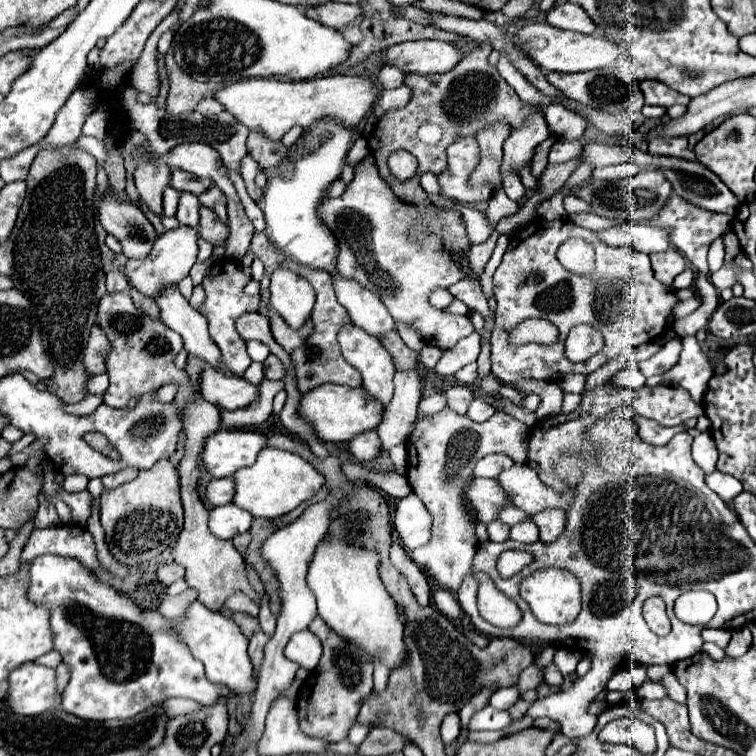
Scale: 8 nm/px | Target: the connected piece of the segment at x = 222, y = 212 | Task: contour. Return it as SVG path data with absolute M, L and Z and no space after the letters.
M217 185L209 187L209 191L203 191L199 201L201 201L201 205L213 209L223 223L227 223L227 199L225 199L223 191Z

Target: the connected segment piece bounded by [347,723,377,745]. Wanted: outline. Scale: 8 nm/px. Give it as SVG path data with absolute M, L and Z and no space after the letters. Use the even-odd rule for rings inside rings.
M357 723L351 731L349 731L349 741L351 743L355 743L355 745L361 745L363 743L363 739L367 737L367 733L373 729L373 727L377 727L377 723Z

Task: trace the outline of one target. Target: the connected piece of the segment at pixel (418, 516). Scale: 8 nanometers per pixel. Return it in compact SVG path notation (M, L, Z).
M415 493L401 499L395 511L395 519L393 519L401 545L407 551L413 551L425 545L429 539L427 535L431 535L431 521L433 521L431 513L427 511L423 501Z

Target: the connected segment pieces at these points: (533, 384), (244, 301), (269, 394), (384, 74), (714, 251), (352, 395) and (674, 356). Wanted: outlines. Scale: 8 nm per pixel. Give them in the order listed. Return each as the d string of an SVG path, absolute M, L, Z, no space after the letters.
M517 379L515 389L521 393L535 393L539 395L541 403L539 409L535 411L537 419L545 419L549 415L559 415L561 413L561 401L563 401L563 393L557 387L557 383L545 383L545 381L537 381L537 379Z
M221 261L213 267L211 275L207 275L203 279L203 287L205 287L205 301L199 307L199 311L207 317L209 321L209 335L211 339L217 343L221 352L220 368L234 375L243 375L245 369L251 365L251 357L245 351L245 341L239 337L237 329L235 329L235 319L247 311L257 311L259 309L259 295L245 295L243 287L247 285L249 277L243 275L241 267L237 267L235 263L229 261Z
M261 381L261 397L257 403L237 409L237 411L221 411L221 423L225 429L243 429L243 427L259 427L269 419L273 411L273 397L283 389L283 381Z
M385 65L385 67L379 71L377 81L379 81L379 85L381 85L383 89L395 89L395 87L403 85L405 77L407 77L407 73L405 73L405 71L401 71L399 67Z
M721 235L721 237L717 237L711 243L711 249L709 249L709 269L711 271L721 269L723 259L725 259L725 245L723 245L723 235Z
M321 385L317 389L311 389L301 399L301 415L305 415L307 421L315 425L315 431L321 441L341 443L351 441L359 433L377 429L377 423L383 419L385 407L377 403L377 399L369 399L369 393L363 387L347 387L347 385Z
M675 335L673 339L665 341L663 349L657 355L653 355L651 359L639 361L637 369L643 375L663 375L679 361L679 353L681 353L681 337Z

